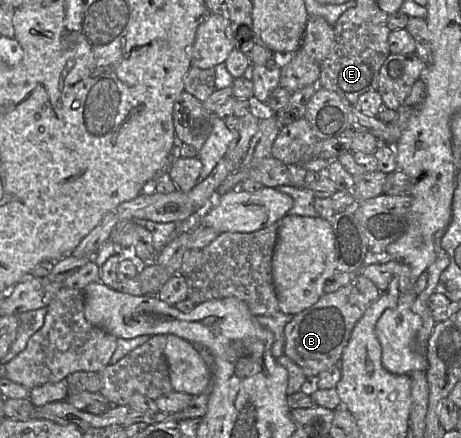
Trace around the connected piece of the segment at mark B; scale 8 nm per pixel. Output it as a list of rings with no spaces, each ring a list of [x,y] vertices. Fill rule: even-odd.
[[[362,275],[335,292],[323,294],[314,305],[294,315],[286,324],[284,355],[297,364],[306,377],[317,376],[339,364],[354,326],[379,296],[380,291],[374,283]]]

